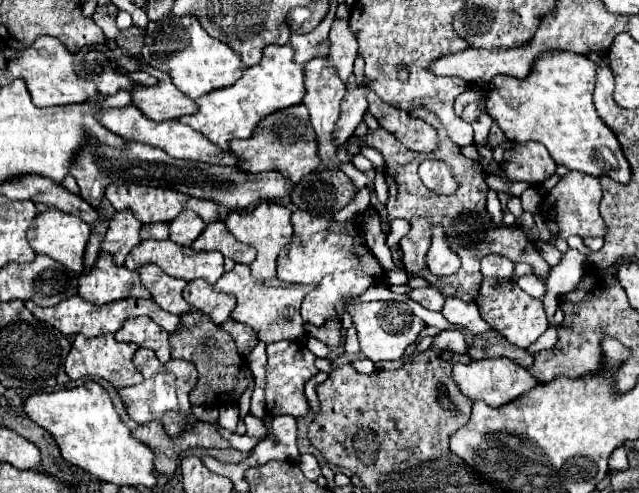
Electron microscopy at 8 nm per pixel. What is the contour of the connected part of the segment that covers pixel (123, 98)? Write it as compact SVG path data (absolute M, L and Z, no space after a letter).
M121 90L115 96L109 96L109 98L105 98L101 102L103 108L109 108L109 106L125 106L125 104L131 104L131 96L129 96L127 90Z

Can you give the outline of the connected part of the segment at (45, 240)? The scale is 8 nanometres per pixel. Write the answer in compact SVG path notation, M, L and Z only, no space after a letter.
M53 208L39 212L27 230L27 240L29 240L29 246L37 254L51 256L53 260L57 260L65 268L73 270L75 274L83 272L83 252L85 252L85 244L89 240L89 224L81 222L79 218L69 216L61 210L53 210Z

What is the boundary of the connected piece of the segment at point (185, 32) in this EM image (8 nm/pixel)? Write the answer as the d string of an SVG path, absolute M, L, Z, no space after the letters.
M163 16L157 22L149 22L145 28L145 46L139 52L139 60L145 64L167 72L173 80L173 84L193 100L217 90L231 86L245 70L245 64L241 64L241 58L219 40L211 38L199 24L195 16Z

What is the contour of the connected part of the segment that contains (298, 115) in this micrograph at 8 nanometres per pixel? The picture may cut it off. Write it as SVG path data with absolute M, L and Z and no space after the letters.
M303 104L285 108L285 110L277 110L271 116L263 118L255 126L251 138L231 140L229 152L239 158L237 168L241 168L241 172L253 174L253 172L277 170L293 184L297 184L303 176L307 176L309 172L313 172L321 164L321 158L317 152L315 132L311 122L309 122L307 108Z

